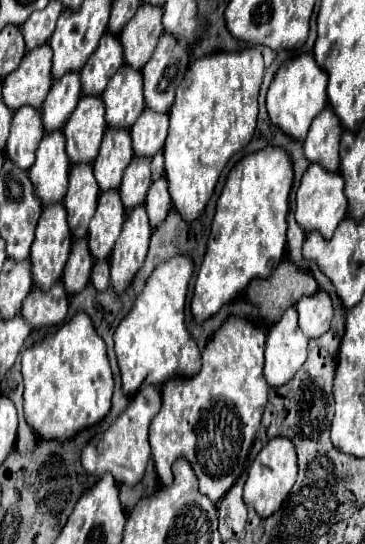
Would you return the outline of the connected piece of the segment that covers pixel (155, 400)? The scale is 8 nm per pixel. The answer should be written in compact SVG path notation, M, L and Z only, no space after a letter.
M144 386L136 398L128 404L128 408L118 416L118 420L102 434L94 436L88 446L84 446L82 454L82 466L88 470L88 474L102 476L104 472L110 472L116 482L126 486L136 486L146 470L148 458L150 458L150 444L148 444L148 426L152 418L158 414L162 406L160 388L156 386Z

